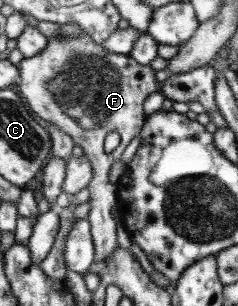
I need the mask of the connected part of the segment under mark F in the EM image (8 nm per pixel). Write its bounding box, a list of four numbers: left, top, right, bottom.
[16,24,161,263]

